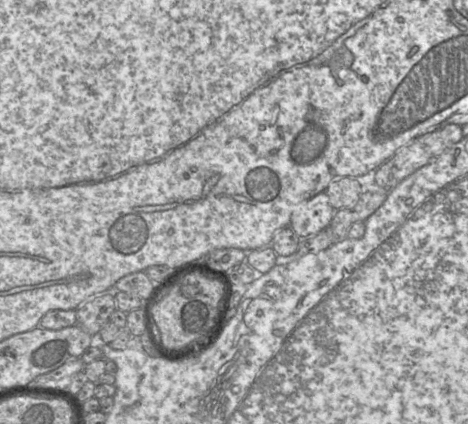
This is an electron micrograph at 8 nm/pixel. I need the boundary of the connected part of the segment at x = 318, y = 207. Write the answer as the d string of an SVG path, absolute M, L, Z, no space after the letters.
M320 192L295 208L290 227L300 238L317 234L329 226L334 212L329 197Z

